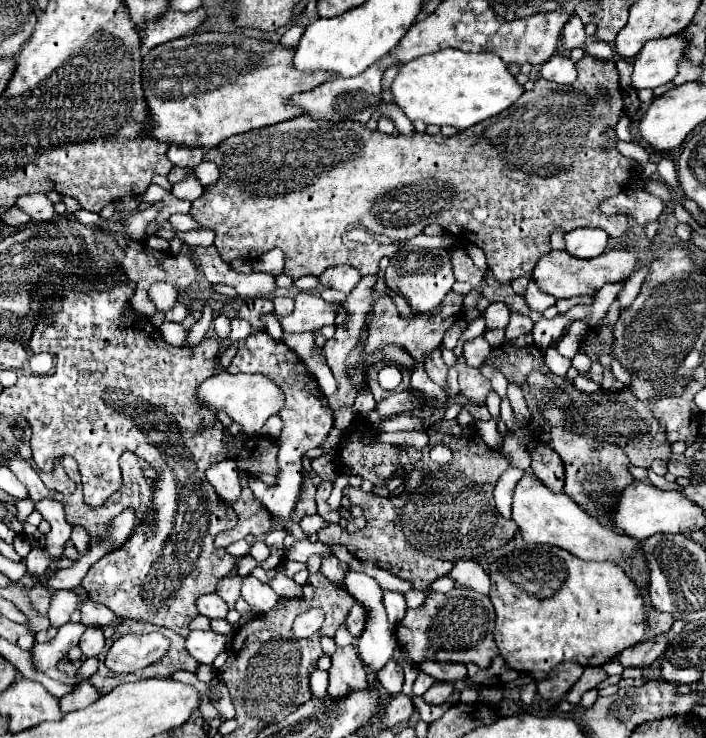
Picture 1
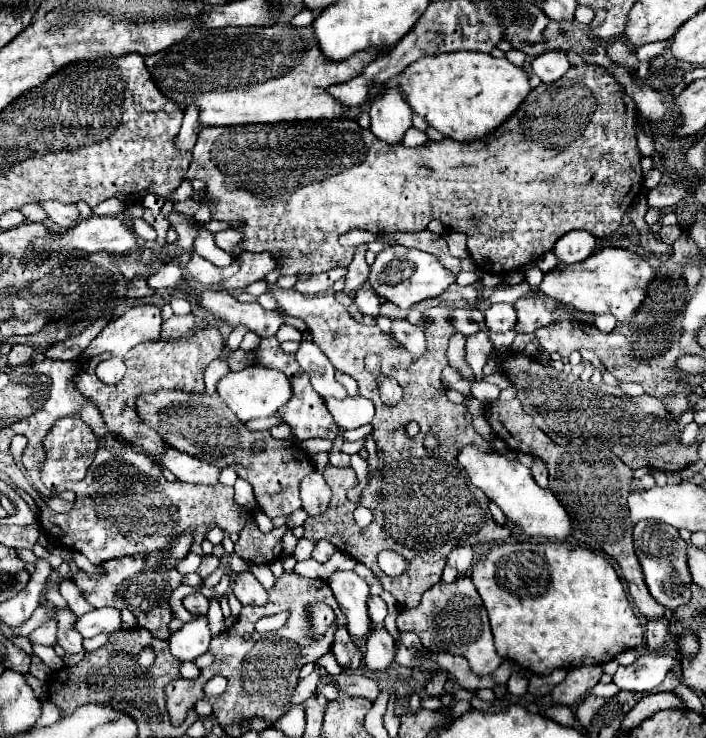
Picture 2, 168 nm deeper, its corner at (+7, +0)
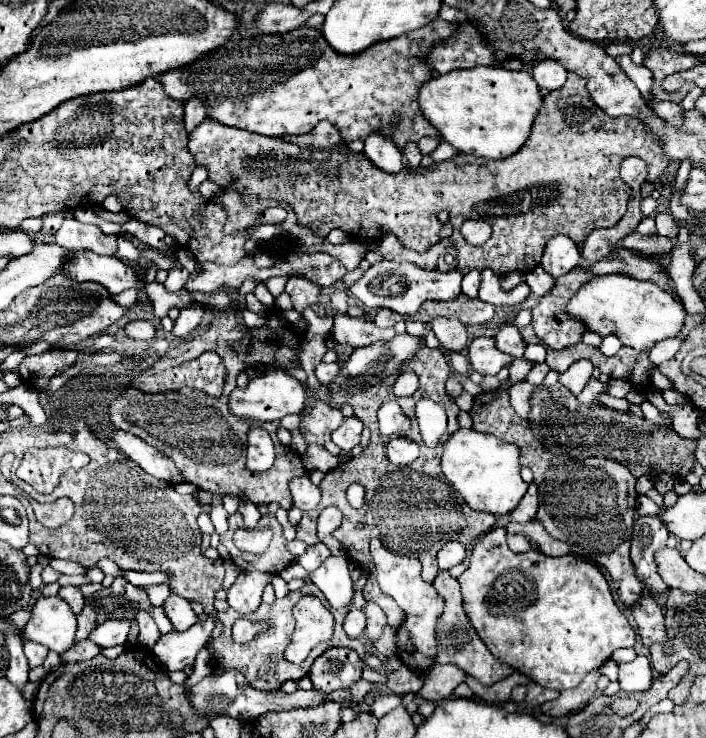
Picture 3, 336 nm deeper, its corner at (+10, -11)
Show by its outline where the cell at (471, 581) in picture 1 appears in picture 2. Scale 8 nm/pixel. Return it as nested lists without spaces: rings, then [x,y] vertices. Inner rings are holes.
[[[455,547],[447,559],[447,565],[459,569],[459,573],[467,573],[473,561],[473,551],[471,547]]]

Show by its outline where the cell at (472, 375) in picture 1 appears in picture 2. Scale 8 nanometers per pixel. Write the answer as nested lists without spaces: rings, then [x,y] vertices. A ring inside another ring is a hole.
[[[455,333],[449,339],[449,349],[447,349],[447,357],[449,357],[449,365],[457,367],[465,377],[473,379],[471,375],[471,367],[465,361],[465,335]]]

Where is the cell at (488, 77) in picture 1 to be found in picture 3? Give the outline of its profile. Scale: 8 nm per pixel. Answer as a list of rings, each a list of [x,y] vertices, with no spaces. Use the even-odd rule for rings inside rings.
[[[476,66],[424,82],[418,90],[418,104],[424,118],[440,132],[440,138],[458,152],[500,160],[522,148],[542,96],[532,74],[526,70]]]

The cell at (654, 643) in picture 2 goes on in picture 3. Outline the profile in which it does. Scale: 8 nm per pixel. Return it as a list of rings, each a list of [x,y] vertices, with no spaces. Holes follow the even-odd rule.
[[[642,598],[642,602],[632,608],[632,612],[636,618],[638,636],[646,646],[650,646],[652,642],[666,640],[664,614],[662,614],[660,604],[654,598]]]

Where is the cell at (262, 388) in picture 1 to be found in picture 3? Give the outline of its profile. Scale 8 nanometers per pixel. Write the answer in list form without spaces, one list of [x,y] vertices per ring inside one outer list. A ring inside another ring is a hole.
[[[266,366],[260,374],[250,378],[246,388],[236,388],[228,398],[230,412],[250,422],[278,422],[288,414],[300,414],[304,404],[306,404],[304,386],[296,378],[288,376],[284,370],[272,366]]]

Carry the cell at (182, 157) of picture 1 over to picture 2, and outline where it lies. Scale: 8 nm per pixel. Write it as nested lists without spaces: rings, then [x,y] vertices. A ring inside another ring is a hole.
[[[187,105],[183,125],[181,125],[181,131],[179,131],[177,141],[175,141],[177,149],[191,151],[195,141],[197,141],[197,133],[199,133],[199,107],[197,105]]]

